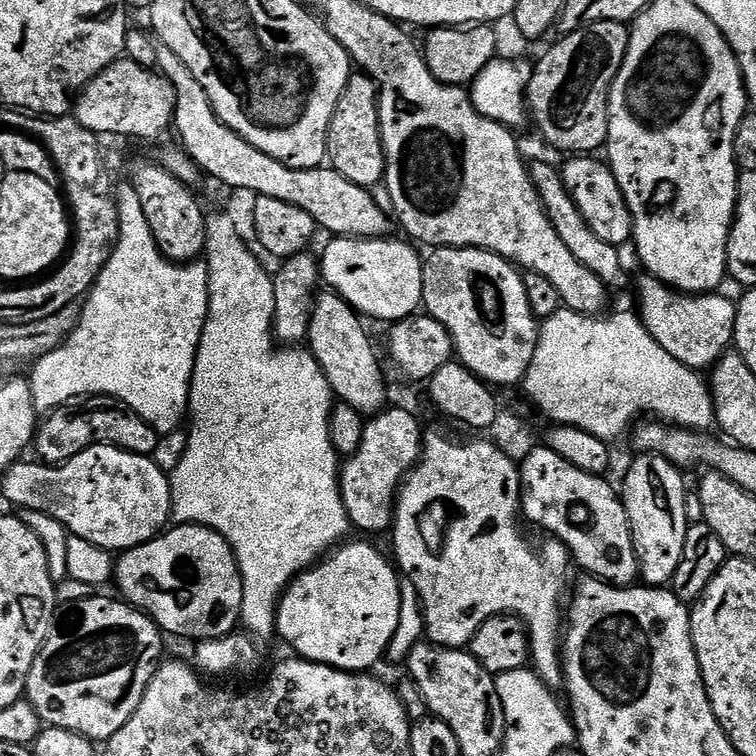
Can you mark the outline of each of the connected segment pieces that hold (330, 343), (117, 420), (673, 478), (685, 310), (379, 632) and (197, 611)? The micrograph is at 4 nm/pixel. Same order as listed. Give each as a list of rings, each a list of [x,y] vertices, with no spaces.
[[[327,295],[320,301],[317,299],[311,309],[306,337],[307,351],[318,362],[332,388],[333,397],[339,403],[341,400],[342,403],[349,404],[353,413],[379,414],[384,411],[389,400],[388,392],[384,389],[384,376],[380,373],[380,364],[372,349],[372,340],[364,333],[364,328],[360,325],[361,317],[357,312],[339,295]]]
[[[92,398],[81,412],[71,412],[73,409],[68,406],[61,406],[52,409],[39,421],[36,435],[34,437],[34,449],[41,461],[49,466],[65,464],[70,458],[82,454],[88,448],[93,448],[95,444],[114,444],[117,448],[124,449],[125,452],[135,452],[137,456],[151,457],[152,451],[156,448],[158,434],[149,425],[145,424],[135,412],[129,412],[124,405],[111,398]]]
[[[640,454],[635,458],[637,460],[624,476],[622,499],[630,522],[636,560],[640,563],[639,579],[648,586],[664,586],[678,570],[678,562],[682,562],[682,546],[690,527],[686,514],[685,473],[662,454]]]
[[[645,275],[640,284],[638,315],[646,330],[674,358],[686,368],[711,369],[721,356],[733,347],[736,334],[736,304],[721,294],[689,296],[664,285],[661,280]]]
[[[343,543],[337,547],[330,555],[326,556],[320,563],[300,573],[288,586],[288,591],[284,593],[279,605],[276,618],[275,631],[281,632],[290,643],[296,647],[295,655],[301,660],[309,660],[315,664],[324,664],[328,668],[337,668],[340,672],[354,672],[357,674],[367,673],[381,659],[385,659],[390,642],[396,637],[396,631],[400,625],[400,605],[402,603],[402,580],[394,567],[393,561],[388,560],[372,544],[348,544]]]
[[[199,524],[169,527],[153,540],[128,549],[117,560],[120,561],[117,564],[115,561],[114,564],[114,584],[116,580],[120,587],[119,595],[127,603],[150,614],[165,633],[173,632],[174,635],[185,636],[188,640],[204,640],[200,642],[215,642],[233,635],[232,627],[238,624],[240,616],[240,574],[232,547],[211,528],[202,528]]]

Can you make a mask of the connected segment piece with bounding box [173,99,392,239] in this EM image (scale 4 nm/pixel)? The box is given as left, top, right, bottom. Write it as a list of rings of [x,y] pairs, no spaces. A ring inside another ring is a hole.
[[[184,100],[173,103],[173,123],[180,136],[179,143],[198,168],[226,185],[227,189],[247,188],[257,196],[276,198],[304,210],[316,224],[335,237],[375,239],[385,237],[391,219],[374,202],[372,194],[358,187],[328,166],[288,168],[271,156],[247,144],[218,119],[208,106],[188,108]]]

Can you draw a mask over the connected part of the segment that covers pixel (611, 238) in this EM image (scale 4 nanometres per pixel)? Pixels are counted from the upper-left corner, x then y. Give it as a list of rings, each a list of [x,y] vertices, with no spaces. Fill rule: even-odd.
[[[588,154],[565,159],[568,161],[565,162],[564,168],[562,167],[564,191],[572,199],[580,217],[584,219],[584,223],[595,236],[608,244],[623,246],[625,243],[627,245],[632,239],[632,215],[624,204],[624,195],[607,163],[603,159],[592,159],[596,158]]]

